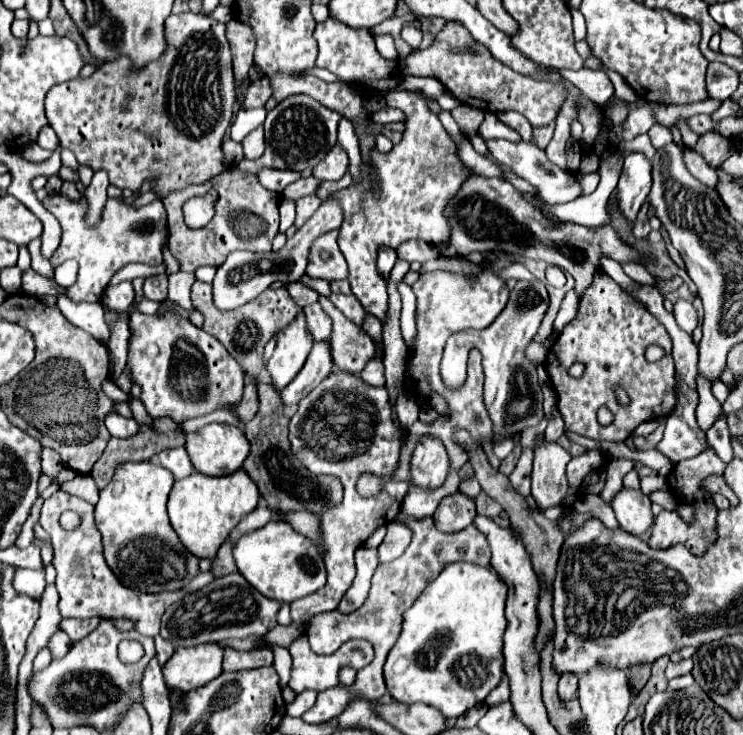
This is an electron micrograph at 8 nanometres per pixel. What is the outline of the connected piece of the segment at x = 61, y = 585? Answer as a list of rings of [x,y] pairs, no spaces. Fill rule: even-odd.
[[[62,490],[54,492],[50,498],[44,500],[42,516],[40,516],[42,528],[50,534],[52,546],[54,546],[54,568],[58,572],[56,576],[56,588],[60,594],[60,614],[62,618],[128,618],[134,622],[134,630],[144,636],[156,636],[160,630],[160,618],[164,610],[180,600],[184,596],[182,590],[178,592],[158,592],[158,594],[142,594],[130,588],[124,588],[108,564],[104,564],[102,556],[102,536],[94,524],[94,506],[86,500],[66,494]],[[72,510],[80,516],[80,524],[74,530],[64,530],[60,526],[60,514]]]

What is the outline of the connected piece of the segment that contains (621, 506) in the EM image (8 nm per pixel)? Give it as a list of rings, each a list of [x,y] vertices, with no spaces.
[[[622,488],[612,500],[612,508],[620,522],[620,528],[632,536],[642,536],[654,524],[650,498],[640,490]]]

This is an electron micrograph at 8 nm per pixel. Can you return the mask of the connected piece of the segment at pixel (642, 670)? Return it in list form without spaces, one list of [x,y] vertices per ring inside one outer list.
[[[650,664],[648,666],[640,666],[640,668],[630,668],[632,670],[632,686],[636,688],[636,690],[640,690],[644,684],[646,684],[646,680],[650,678]]]

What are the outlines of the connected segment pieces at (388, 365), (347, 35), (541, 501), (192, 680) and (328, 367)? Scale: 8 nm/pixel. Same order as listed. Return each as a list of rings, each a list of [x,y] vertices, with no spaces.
[[[397,260],[388,281],[388,310],[386,322],[382,322],[382,342],[384,342],[384,370],[386,370],[386,388],[392,396],[392,404],[396,396],[404,390],[404,364],[408,356],[406,342],[400,332],[400,294],[397,284],[401,282],[410,269],[410,264]]]
[[[326,20],[324,24],[316,26],[314,38],[318,42],[318,60],[316,66],[322,66],[336,74],[344,82],[370,82],[370,80],[384,80],[394,78],[400,74],[398,60],[386,60],[374,46],[374,36],[370,30],[352,30],[338,20]]]
[[[536,440],[534,468],[532,468],[532,496],[540,510],[558,506],[568,490],[566,464],[570,454],[556,442]]]
[[[200,644],[190,648],[176,648],[174,656],[166,662],[164,680],[168,688],[190,692],[220,676],[224,648],[218,644]]]
[[[316,342],[308,354],[308,360],[304,368],[298,372],[298,376],[280,392],[282,404],[298,404],[302,398],[306,398],[330,372],[332,372],[332,358],[328,352],[328,342]]]

